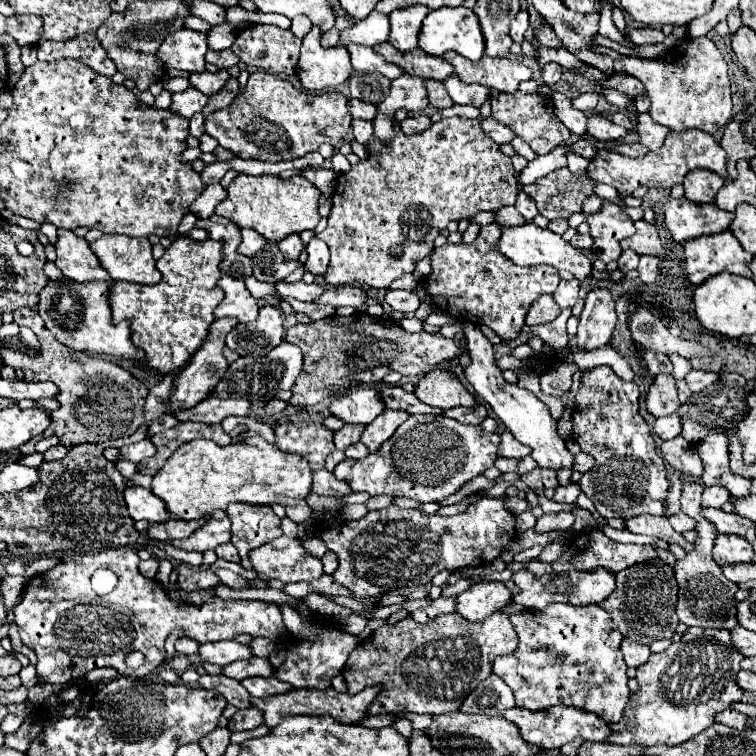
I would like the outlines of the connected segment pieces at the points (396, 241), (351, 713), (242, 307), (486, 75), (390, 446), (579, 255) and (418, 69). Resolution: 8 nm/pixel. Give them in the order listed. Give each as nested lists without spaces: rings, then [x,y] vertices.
[[[460,116],[442,118],[428,130],[412,136],[406,136],[398,122],[392,126],[392,140],[382,142],[372,136],[364,144],[368,156],[338,176],[328,226],[318,234],[318,238],[322,238],[330,248],[330,264],[324,274],[328,284],[342,286],[360,282],[372,288],[388,288],[396,278],[414,272],[416,262],[432,252],[434,238],[448,226],[448,222],[460,222],[482,210],[496,212],[504,206],[516,204],[518,184],[512,160],[482,132],[478,120],[466,120]]]
[[[382,684],[364,688],[362,692],[350,696],[350,694],[340,694],[334,688],[326,688],[326,690],[302,690],[302,688],[294,688],[286,694],[278,694],[272,698],[252,698],[252,706],[260,708],[264,712],[264,724],[268,728],[274,728],[280,718],[284,716],[332,716],[336,720],[342,720],[344,724],[358,724],[362,718],[368,716],[368,708],[372,706],[374,698],[382,692]]]
[[[226,276],[218,280],[218,286],[224,290],[224,300],[218,304],[214,316],[216,318],[238,318],[238,322],[254,322],[258,318],[258,302],[250,296],[250,292],[244,286],[244,280]]]
[[[446,52],[444,58],[454,66],[454,74],[462,82],[478,82],[496,92],[516,92],[522,80],[532,78],[532,70],[516,58],[484,56],[480,62],[472,62],[458,56],[458,52]]]
[[[418,414],[410,416],[398,426],[394,436],[386,440],[378,452],[366,458],[344,458],[334,474],[338,480],[350,484],[354,492],[368,492],[370,496],[406,496],[416,502],[442,502],[450,494],[458,492],[474,476],[494,466],[498,454],[500,436],[490,434],[474,424],[458,424],[448,416]]]
[[[526,222],[524,226],[502,228],[502,238],[500,238],[498,250],[502,250],[514,264],[520,264],[520,266],[540,266],[540,264],[546,264],[546,266],[552,266],[556,270],[572,272],[580,282],[584,282],[592,274],[592,260],[582,250],[574,250],[574,246],[564,242],[552,230],[538,228],[532,222]]]
[[[382,42],[382,44],[376,44],[374,50],[380,52],[382,56],[386,56],[386,60],[400,66],[406,74],[414,74],[424,80],[442,82],[442,80],[446,80],[446,76],[452,74],[452,68],[444,58],[426,54],[420,48],[414,48],[410,52],[396,52],[396,48],[390,42]]]

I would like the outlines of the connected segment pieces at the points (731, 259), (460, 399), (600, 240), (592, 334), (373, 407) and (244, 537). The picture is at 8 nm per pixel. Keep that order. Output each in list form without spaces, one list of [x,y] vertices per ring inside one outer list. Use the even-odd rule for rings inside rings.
[[[730,230],[684,242],[684,256],[688,280],[696,286],[718,272],[732,272],[746,278],[752,276],[752,254],[740,246]]]
[[[434,368],[424,374],[414,390],[414,394],[428,406],[438,406],[442,410],[454,406],[472,406],[474,396],[464,388],[464,384],[456,378],[454,372]]]
[[[604,202],[602,210],[598,214],[590,214],[586,222],[590,226],[590,236],[594,238],[594,256],[606,264],[618,260],[622,254],[620,240],[634,234],[632,220],[612,202]]]
[[[594,288],[584,304],[578,324],[576,344],[582,350],[596,350],[610,342],[616,326],[614,300],[608,288]]]
[[[364,388],[356,392],[346,392],[340,398],[334,398],[330,404],[334,416],[342,418],[346,424],[370,424],[380,412],[386,410],[382,394],[374,388]]]
[[[230,504],[226,514],[232,522],[232,544],[240,554],[240,566],[244,570],[252,568],[250,552],[278,536],[282,536],[280,518],[270,506],[250,506],[250,504]]]

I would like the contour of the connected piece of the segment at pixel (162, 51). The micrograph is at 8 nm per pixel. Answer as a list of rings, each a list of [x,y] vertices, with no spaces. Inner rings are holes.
[[[178,30],[170,34],[158,48],[158,56],[166,68],[178,68],[186,72],[204,72],[206,70],[206,52],[208,38],[202,32]]]

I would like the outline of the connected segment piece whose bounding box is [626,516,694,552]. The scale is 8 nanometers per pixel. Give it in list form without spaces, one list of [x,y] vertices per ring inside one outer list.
[[[636,516],[636,518],[626,520],[626,526],[634,534],[648,534],[648,536],[660,538],[660,540],[664,540],[668,544],[678,544],[686,552],[692,552],[694,550],[694,544],[690,544],[688,540],[684,540],[684,536],[678,534],[670,526],[668,518],[664,518],[664,516]]]

